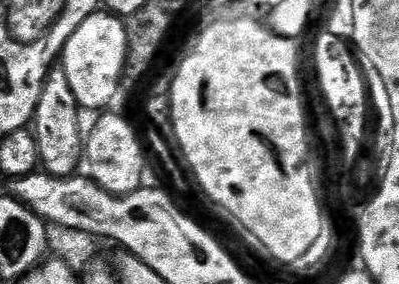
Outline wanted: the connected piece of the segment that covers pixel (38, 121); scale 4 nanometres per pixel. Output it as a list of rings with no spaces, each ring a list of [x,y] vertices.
[[[60,64],[49,71],[47,80],[43,84],[43,92],[39,96],[39,104],[33,113],[31,133],[37,139],[37,156],[43,163],[44,173],[55,178],[72,178],[78,173],[77,165],[83,162],[83,130],[81,132],[81,117],[83,111],[77,105],[75,92],[71,92],[71,83],[67,80],[67,72]]]

